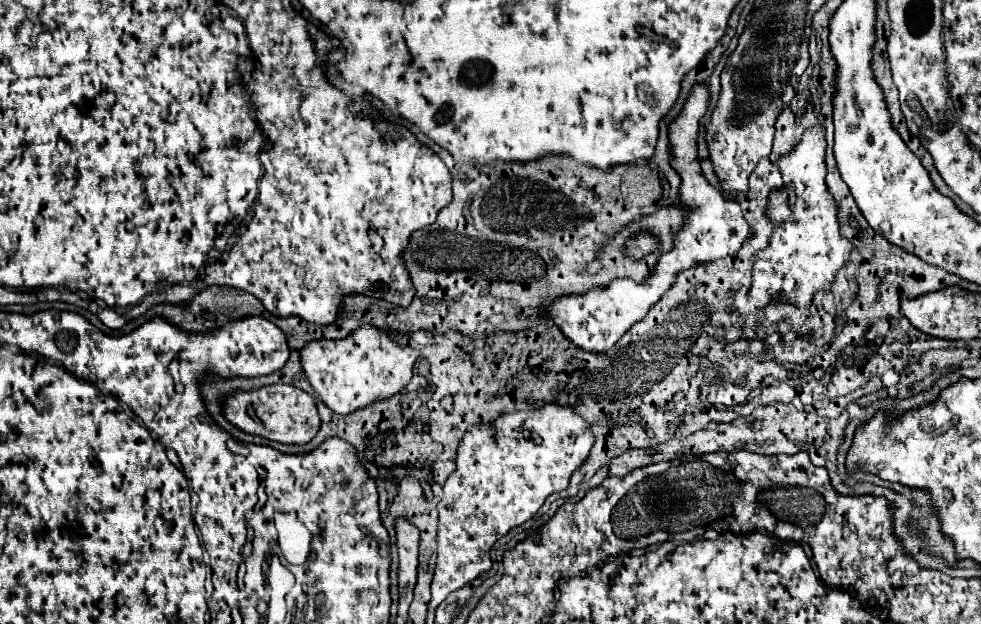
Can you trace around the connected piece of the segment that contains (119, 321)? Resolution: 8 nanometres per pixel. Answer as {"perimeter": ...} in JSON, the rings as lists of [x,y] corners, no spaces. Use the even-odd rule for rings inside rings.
{"perimeter":[[[109,307],[103,308],[98,317],[103,324],[111,329],[120,329],[126,323],[126,320],[122,316],[117,314],[114,309]]]}

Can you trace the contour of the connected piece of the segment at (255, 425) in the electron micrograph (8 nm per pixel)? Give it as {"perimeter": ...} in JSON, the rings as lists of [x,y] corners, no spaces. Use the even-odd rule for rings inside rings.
{"perimeter":[[[273,384],[269,388],[251,392],[235,392],[225,400],[223,412],[225,418],[243,432],[257,434],[281,444],[307,444],[319,432],[319,414],[315,400],[307,392],[291,384]]]}

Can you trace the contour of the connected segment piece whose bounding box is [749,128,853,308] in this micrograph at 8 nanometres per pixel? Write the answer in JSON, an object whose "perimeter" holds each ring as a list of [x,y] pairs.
{"perimeter":[[[807,128],[799,144],[779,158],[783,188],[769,194],[767,218],[773,224],[773,234],[767,248],[757,252],[753,262],[753,284],[749,298],[765,308],[769,302],[781,298],[795,306],[809,308],[815,294],[831,292],[837,272],[847,264],[853,244],[841,234],[837,210],[839,204],[827,192],[825,170],[825,136],[823,128]]]}

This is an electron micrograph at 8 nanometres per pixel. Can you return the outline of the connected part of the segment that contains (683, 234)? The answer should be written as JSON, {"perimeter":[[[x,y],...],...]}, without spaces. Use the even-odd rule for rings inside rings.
{"perimeter":[[[693,86],[683,112],[673,122],[673,162],[677,164],[677,172],[681,176],[681,204],[685,210],[691,210],[689,216],[685,216],[685,228],[677,232],[675,246],[671,252],[665,252],[655,272],[649,280],[643,284],[635,284],[629,278],[613,280],[603,290],[591,290],[587,294],[571,294],[563,296],[557,302],[547,304],[547,314],[555,318],[555,324],[561,328],[561,332],[573,340],[577,346],[589,350],[589,352],[605,352],[609,350],[637,320],[641,320],[649,306],[655,304],[673,284],[675,274],[691,268],[697,262],[709,262],[717,258],[725,258],[733,252],[737,252],[743,244],[743,240],[749,236],[749,224],[743,218],[743,212],[737,202],[727,200],[717,188],[713,188],[701,174],[701,166],[697,164],[697,128],[699,120],[707,110],[709,102],[709,90],[707,86]]]}

